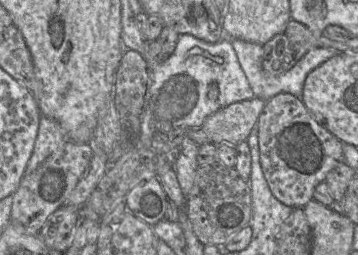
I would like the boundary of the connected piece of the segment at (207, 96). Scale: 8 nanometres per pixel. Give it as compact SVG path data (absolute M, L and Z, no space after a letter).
M189 34L179 35L173 54L164 62L150 68L149 88L141 114L143 148L150 148L154 135L168 134L178 128L201 128L206 118L219 109L253 97L254 93L229 37L223 37L219 42L211 44Z

